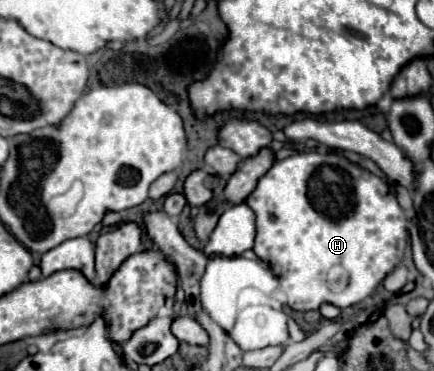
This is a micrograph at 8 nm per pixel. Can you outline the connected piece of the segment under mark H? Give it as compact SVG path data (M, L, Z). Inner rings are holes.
M293 153L275 161L257 181L257 187L245 203L255 211L257 235L253 251L271 267L279 281L279 291L293 311L319 309L323 303L331 303L339 309L357 305L395 269L407 247L407 221L395 199L395 189L335 153Z

